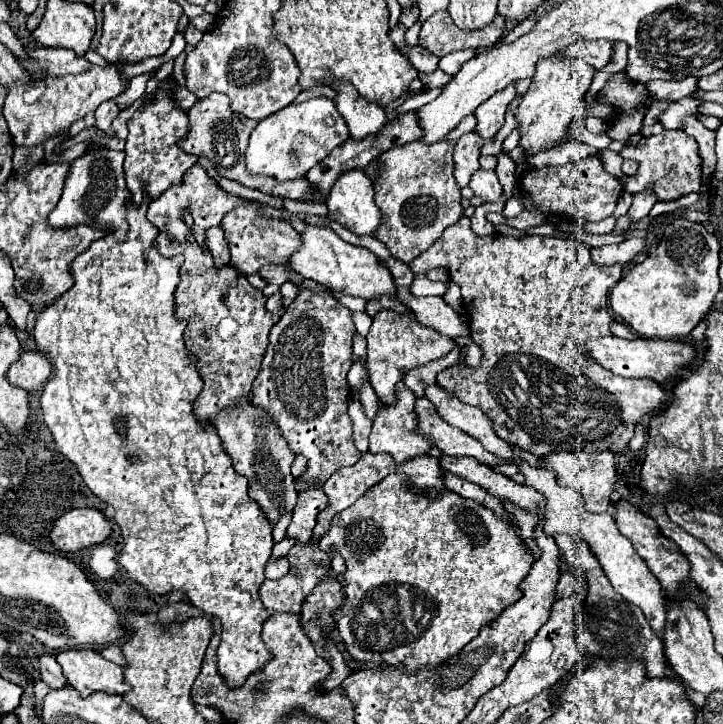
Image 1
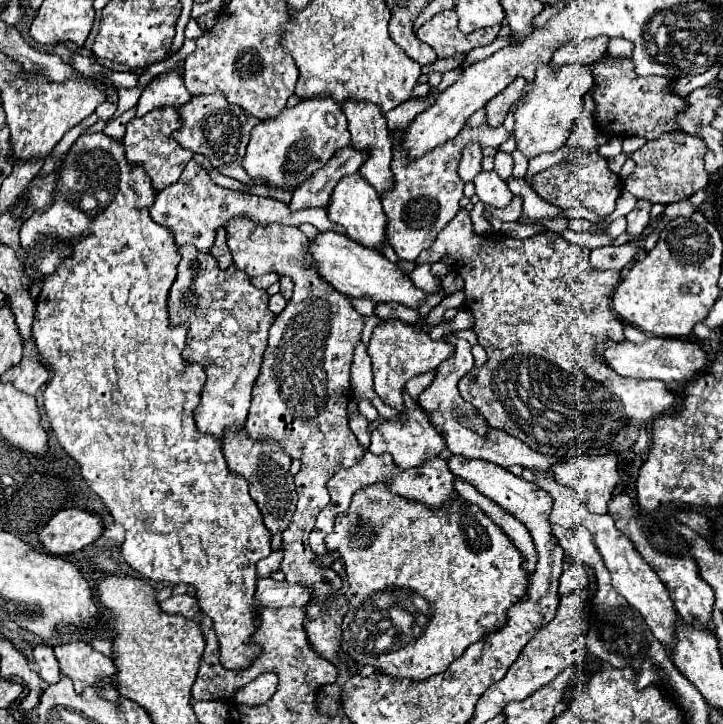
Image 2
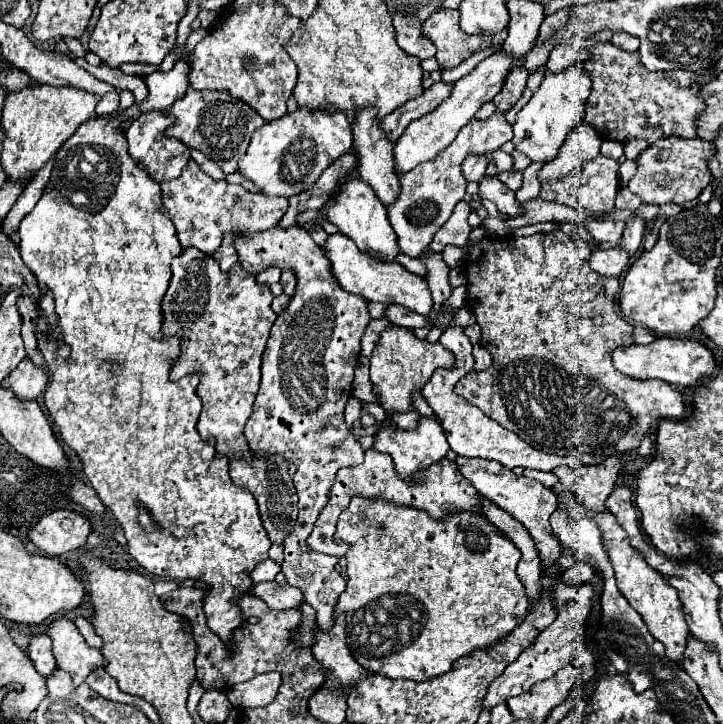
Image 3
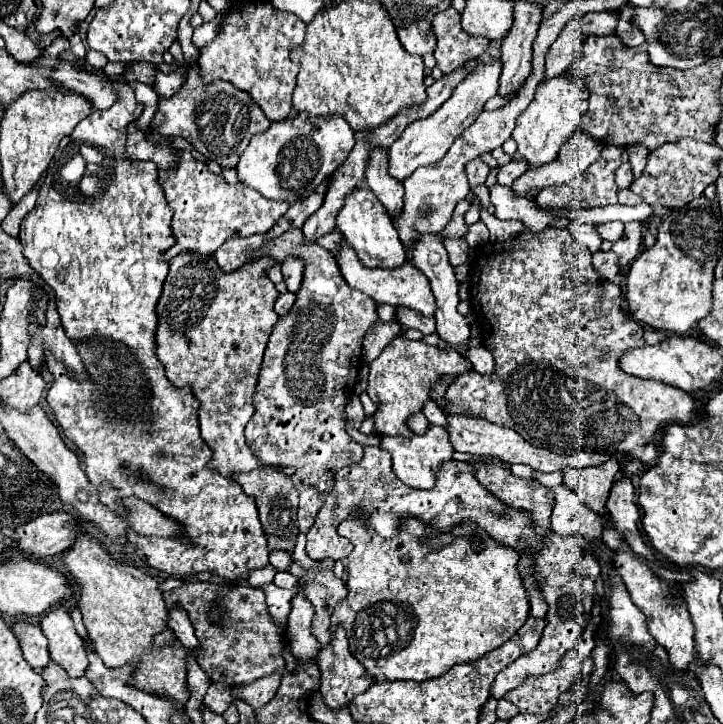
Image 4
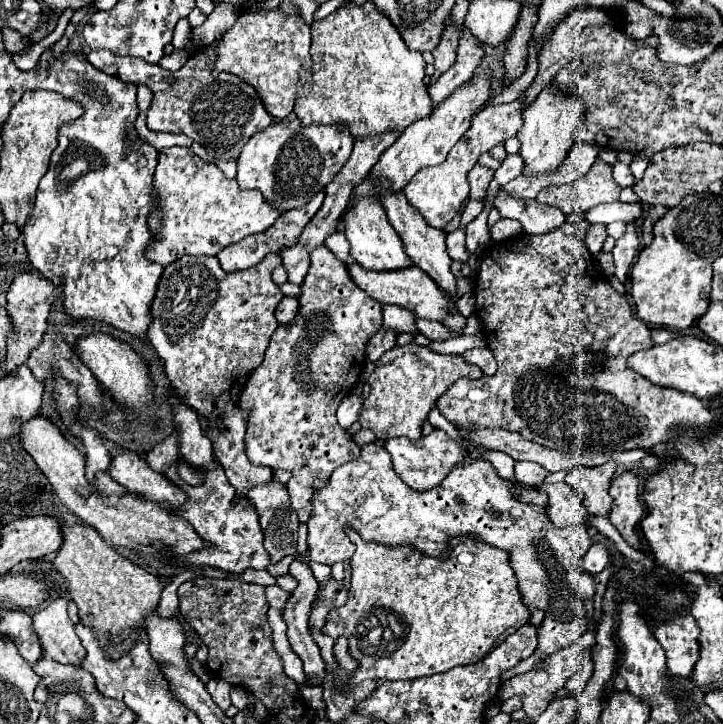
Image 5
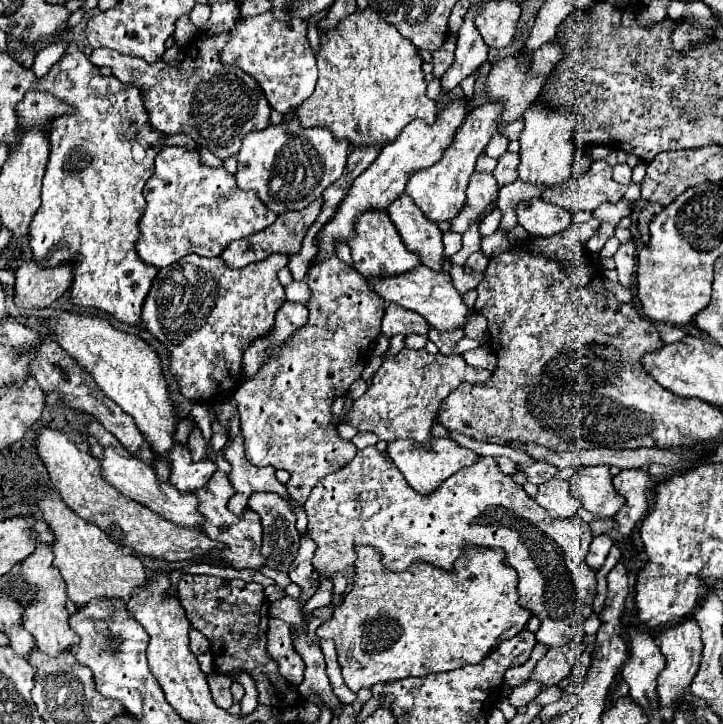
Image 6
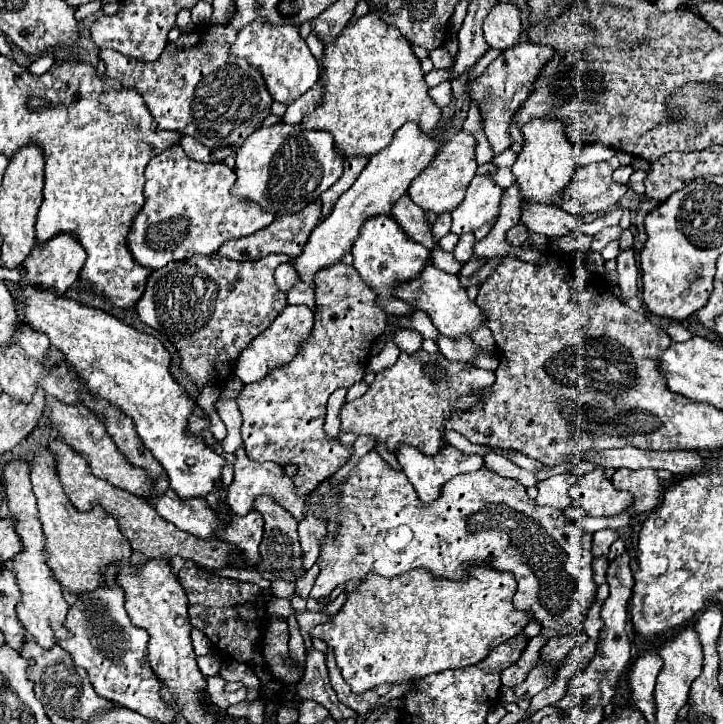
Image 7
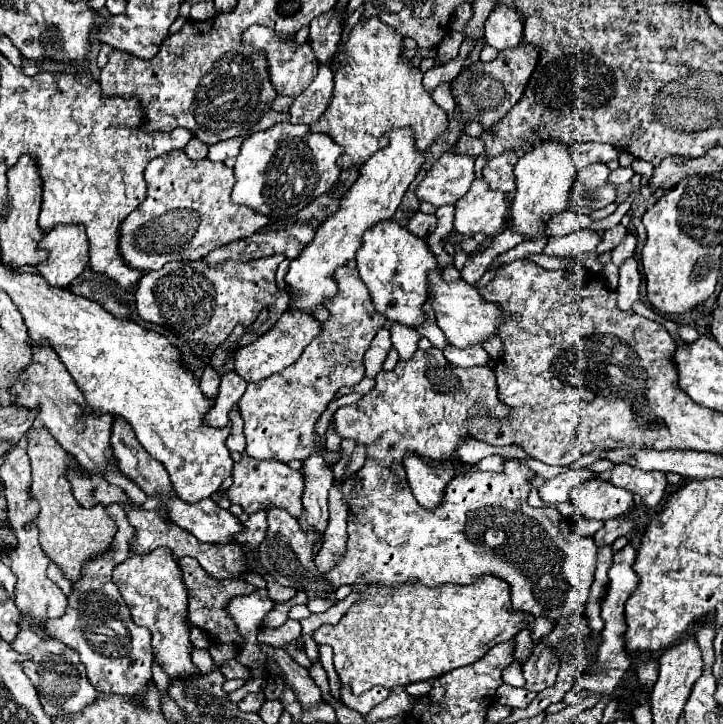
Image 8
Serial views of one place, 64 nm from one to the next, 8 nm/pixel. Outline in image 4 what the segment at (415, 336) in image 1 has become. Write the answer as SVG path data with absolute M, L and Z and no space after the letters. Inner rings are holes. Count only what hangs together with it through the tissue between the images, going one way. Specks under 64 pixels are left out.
M404 338L392 340L384 352L370 364L368 376L368 396L378 406L374 418L374 430L378 436L412 436L408 418L424 410L430 398L430 388L442 376L460 376L472 370L470 360L466 360L456 350L438 350L424 342L412 342Z

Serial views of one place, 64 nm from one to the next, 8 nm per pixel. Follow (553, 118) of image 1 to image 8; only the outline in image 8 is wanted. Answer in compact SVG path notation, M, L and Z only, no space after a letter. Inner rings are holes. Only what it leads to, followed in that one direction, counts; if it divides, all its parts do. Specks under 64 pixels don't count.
M540 142L532 152L526 152L514 166L516 192L512 200L512 226L524 240L536 240L546 236L546 222L570 208L570 190L574 186L576 168L572 164L572 152L560 142Z

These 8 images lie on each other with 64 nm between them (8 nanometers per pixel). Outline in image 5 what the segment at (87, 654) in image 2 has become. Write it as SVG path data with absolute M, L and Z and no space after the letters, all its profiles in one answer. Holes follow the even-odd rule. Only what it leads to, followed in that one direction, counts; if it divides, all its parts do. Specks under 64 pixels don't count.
M56 592L58 596L48 598L46 604L32 614L32 626L42 642L42 650L56 662L62 664L80 664L86 650L80 644L80 638L74 632L72 620L68 620L66 604L68 600Z

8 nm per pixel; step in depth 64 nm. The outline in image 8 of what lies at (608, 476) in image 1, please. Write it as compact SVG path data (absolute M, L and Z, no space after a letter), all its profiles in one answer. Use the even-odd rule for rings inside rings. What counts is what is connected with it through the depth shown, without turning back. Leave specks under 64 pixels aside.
M602 478L578 484L570 491L570 501L582 517L602 522L616 518L634 506L634 498L628 490L616 488L612 482L604 482Z

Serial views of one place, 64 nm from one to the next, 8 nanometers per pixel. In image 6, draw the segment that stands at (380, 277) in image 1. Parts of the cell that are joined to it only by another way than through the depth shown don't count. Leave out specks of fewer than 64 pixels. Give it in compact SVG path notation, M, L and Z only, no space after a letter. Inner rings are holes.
M418 266L406 274L382 278L382 280L370 280L368 282L376 294L380 294L384 300L394 302L406 310L414 310L420 316L426 318L426 322L436 328L438 332L454 332L458 328L464 328L472 310L466 306L462 294L454 288L452 276L448 272L436 272L428 266Z

